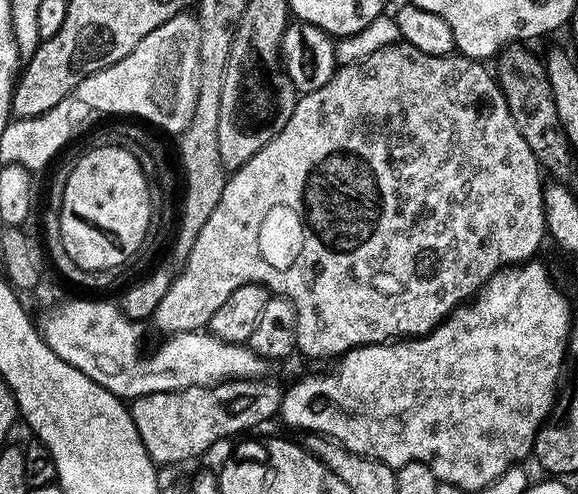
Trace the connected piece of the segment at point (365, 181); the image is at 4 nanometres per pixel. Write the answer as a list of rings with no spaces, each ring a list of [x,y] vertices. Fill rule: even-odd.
[[[403,42],[386,45],[384,49],[374,50],[365,60],[354,61],[350,65],[337,67],[335,74],[330,78],[330,82],[326,82],[326,86],[320,87],[319,90],[303,93],[297,99],[294,106],[294,114],[290,114],[290,122],[286,122],[286,126],[282,126],[282,130],[273,140],[266,146],[262,146],[262,150],[258,150],[258,154],[254,154],[254,158],[250,158],[243,166],[235,169],[227,177],[225,189],[222,191],[222,198],[218,201],[218,206],[206,222],[206,226],[202,227],[201,233],[194,241],[193,249],[190,250],[188,260],[182,264],[184,273],[177,275],[173,279],[172,284],[166,290],[166,294],[162,298],[162,302],[158,302],[158,306],[152,312],[150,324],[153,324],[158,331],[163,334],[175,334],[177,332],[195,332],[203,329],[214,314],[214,310],[218,310],[218,306],[222,306],[222,302],[226,302],[226,298],[230,298],[230,294],[234,294],[234,290],[238,290],[238,286],[246,286],[247,284],[261,284],[267,288],[272,296],[283,296],[285,300],[290,301],[296,311],[296,352],[299,355],[309,356],[312,360],[324,360],[327,356],[339,358],[345,352],[349,352],[352,348],[365,348],[368,344],[386,344],[395,341],[397,338],[411,338],[413,336],[424,336],[428,332],[432,332],[438,327],[444,319],[452,313],[453,308],[473,299],[476,293],[488,283],[488,280],[501,268],[511,268],[515,265],[525,263],[537,255],[536,251],[540,248],[540,243],[546,240],[546,231],[544,225],[544,202],[543,192],[545,181],[540,180],[542,177],[542,169],[539,162],[535,160],[535,156],[522,134],[518,132],[514,124],[514,118],[507,106],[507,100],[500,90],[497,81],[494,79],[493,73],[488,72],[468,72],[470,61],[467,56],[453,54],[451,56],[435,56],[434,54],[422,54],[422,50],[418,50],[414,46]]]

